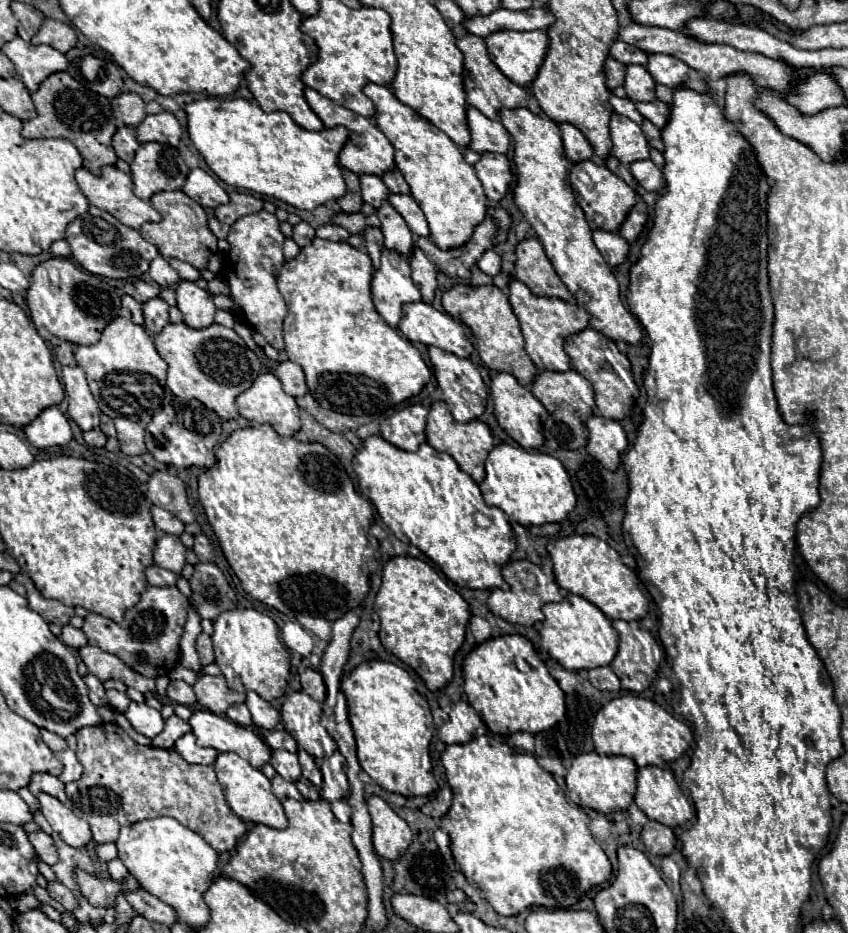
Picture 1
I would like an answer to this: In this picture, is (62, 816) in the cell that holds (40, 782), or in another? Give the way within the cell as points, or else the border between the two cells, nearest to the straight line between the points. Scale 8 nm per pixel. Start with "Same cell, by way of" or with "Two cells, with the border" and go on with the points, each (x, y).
Two cells, with the border (37, 797), (40, 793), (44, 792), (48, 793), (48, 795), (52, 795), (52, 797), (56, 797), (56, 799), (59, 799), (63, 804), (65, 804)

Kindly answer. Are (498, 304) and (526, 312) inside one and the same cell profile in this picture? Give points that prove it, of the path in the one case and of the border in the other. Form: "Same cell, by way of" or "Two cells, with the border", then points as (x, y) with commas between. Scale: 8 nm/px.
Two cells, with the border (508, 293), (512, 311), (514, 311), (514, 315), (518, 318), (520, 331), (525, 341), (524, 349), (536, 366)

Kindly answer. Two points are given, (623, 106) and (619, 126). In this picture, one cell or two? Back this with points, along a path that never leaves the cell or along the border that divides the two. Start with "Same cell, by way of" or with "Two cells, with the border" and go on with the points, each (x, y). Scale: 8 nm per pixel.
Two cells, with the border (613, 112), (624, 115), (624, 117), (628, 117), (628, 119), (641, 126)

